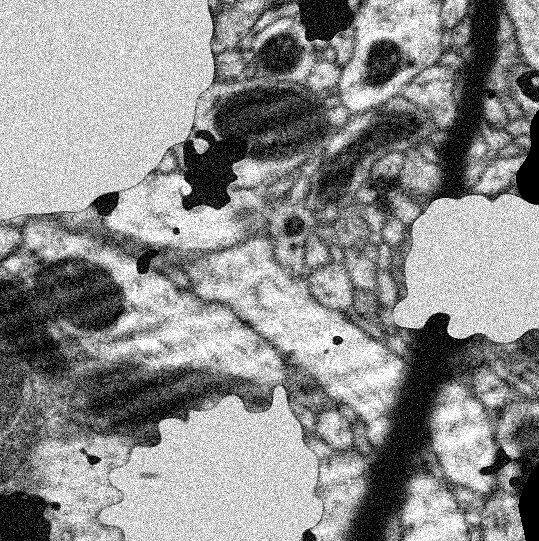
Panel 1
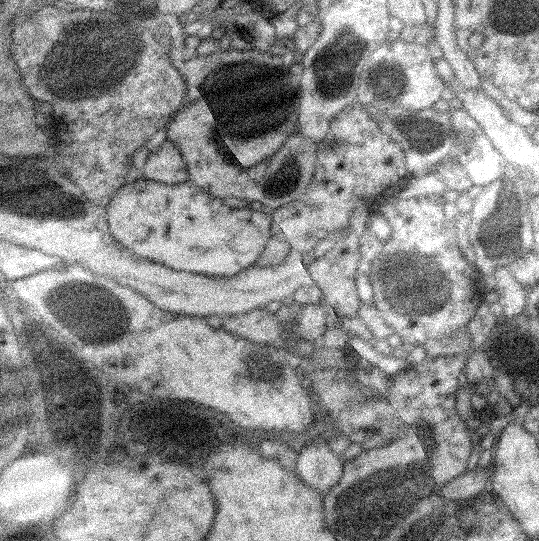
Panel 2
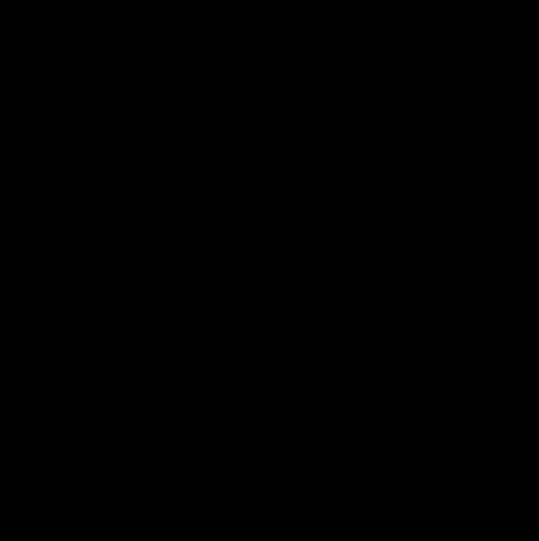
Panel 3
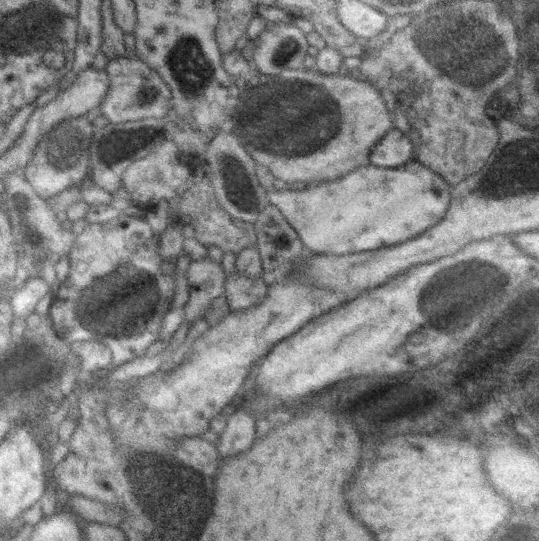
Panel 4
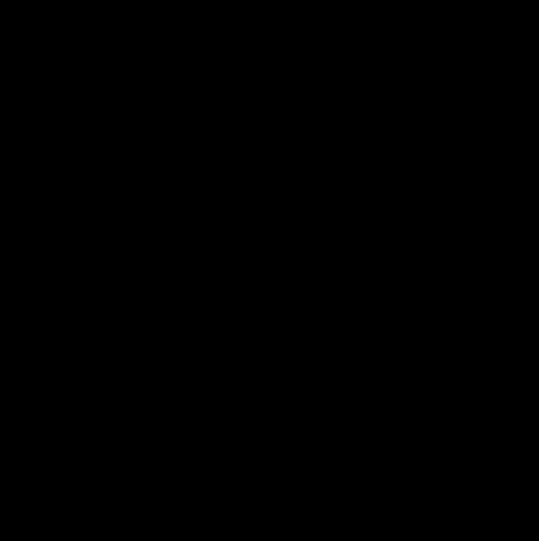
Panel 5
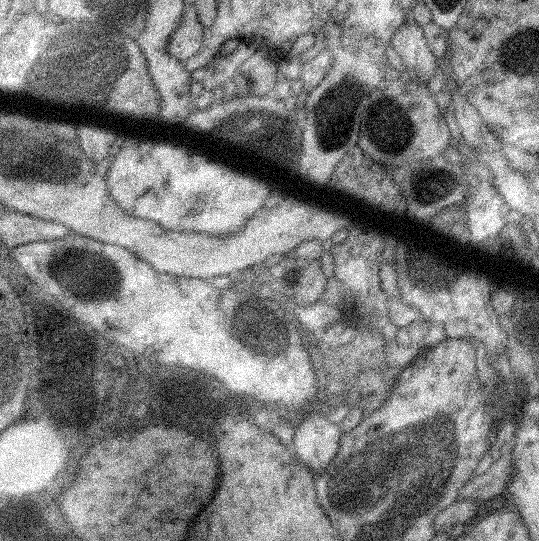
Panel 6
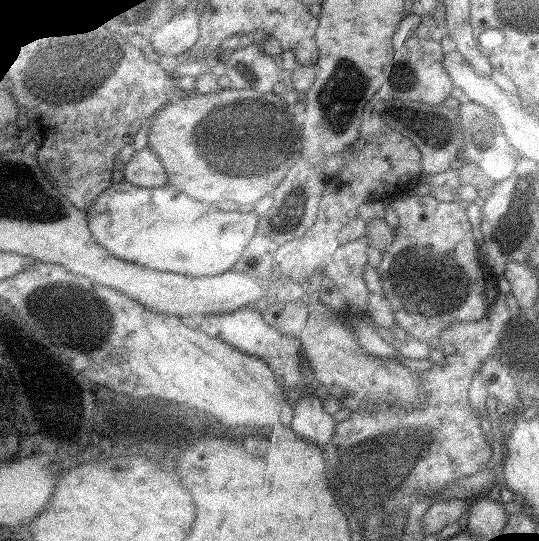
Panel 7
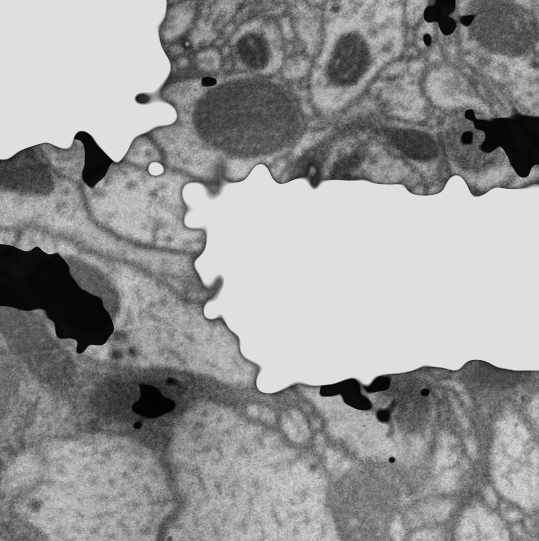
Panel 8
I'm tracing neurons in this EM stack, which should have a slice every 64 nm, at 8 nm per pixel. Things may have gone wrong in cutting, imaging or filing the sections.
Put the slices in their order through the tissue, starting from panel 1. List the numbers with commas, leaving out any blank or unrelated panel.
1, 8, 4, 7, 2, 6

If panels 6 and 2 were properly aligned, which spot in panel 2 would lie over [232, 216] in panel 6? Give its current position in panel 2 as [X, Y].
[232, 266]

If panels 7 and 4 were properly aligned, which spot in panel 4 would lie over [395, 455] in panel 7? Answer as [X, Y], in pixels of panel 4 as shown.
[150, 475]

